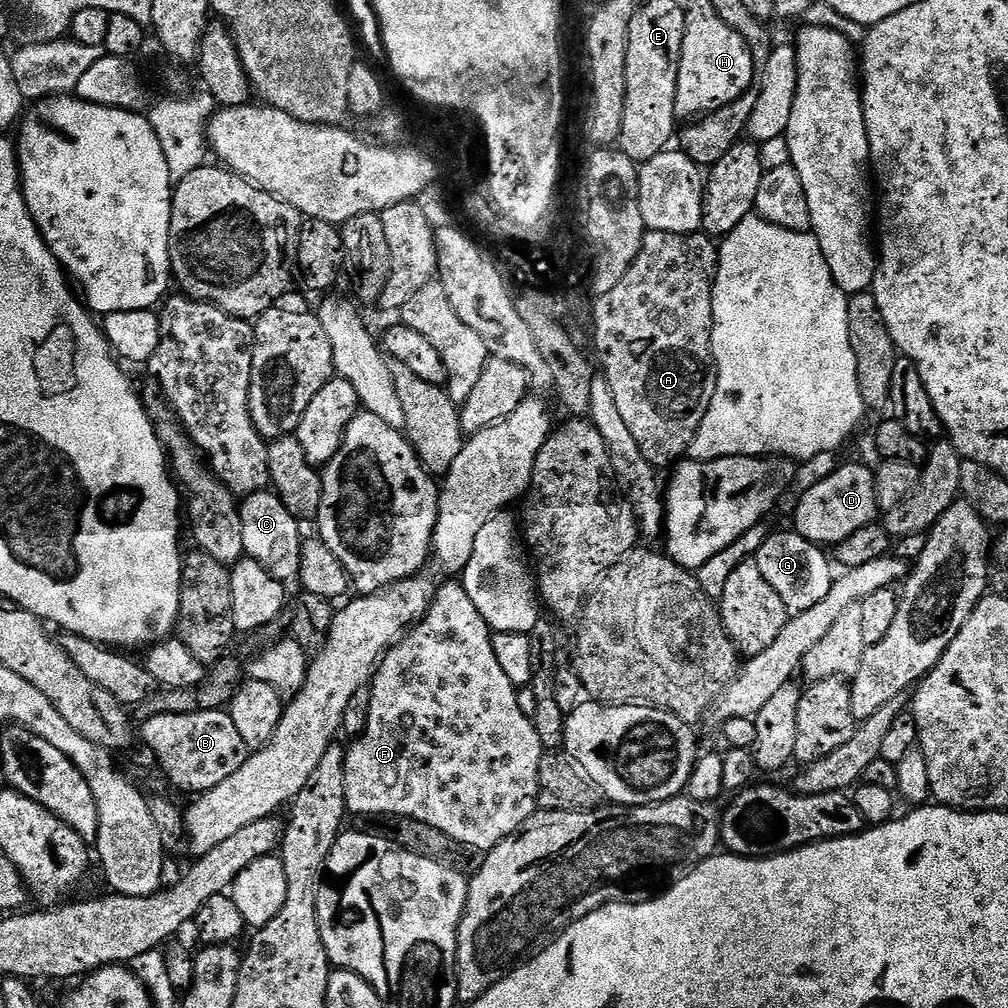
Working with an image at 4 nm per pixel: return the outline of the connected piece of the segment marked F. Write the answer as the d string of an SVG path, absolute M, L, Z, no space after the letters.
M441 583L436 589L436 597L423 620L415 625L398 641L393 648L388 649L380 658L376 666L376 675L370 681L372 697L370 698L370 718L366 722L363 734L347 745L344 754L346 766L346 802L348 812L360 818L370 816L409 816L418 822L426 822L442 834L450 834L458 842L471 848L487 850L498 846L510 834L514 834L524 825L532 815L538 811L536 799L538 798L538 766L546 755L545 748L538 740L538 733L533 721L522 714L518 706L517 687L506 678L502 666L498 666L498 658L494 654L492 637L494 633L488 623L478 614L478 606L470 602L470 594L466 594L463 583Z

